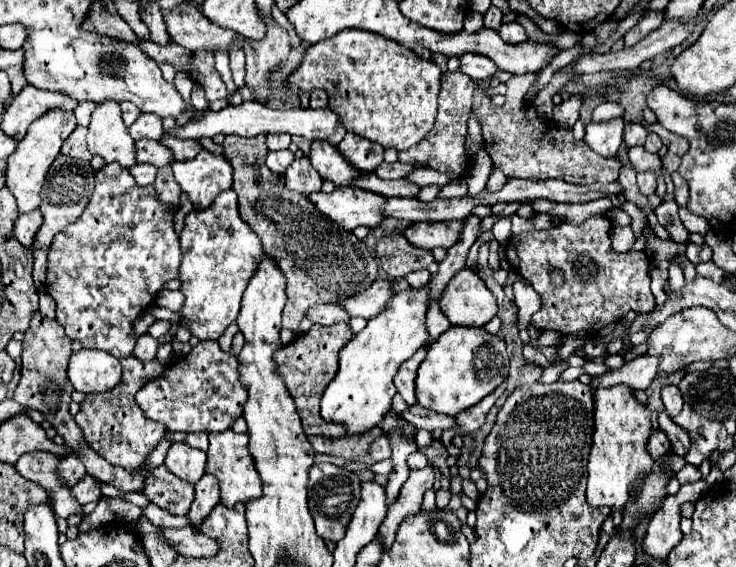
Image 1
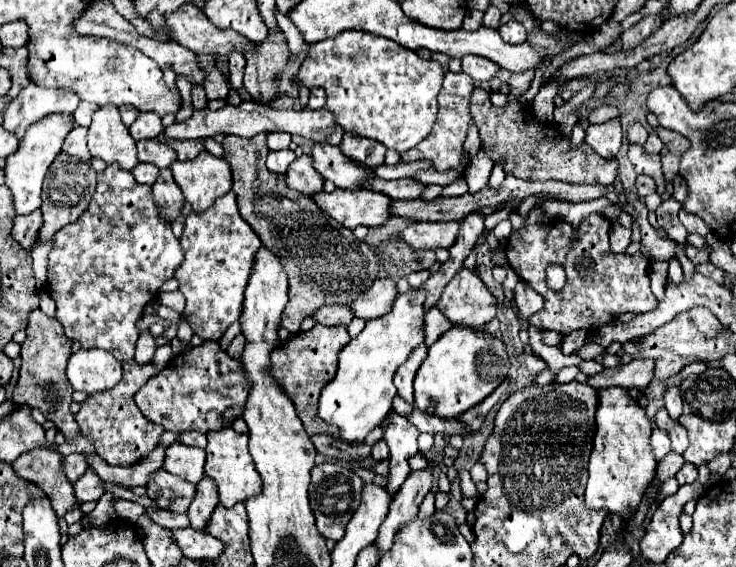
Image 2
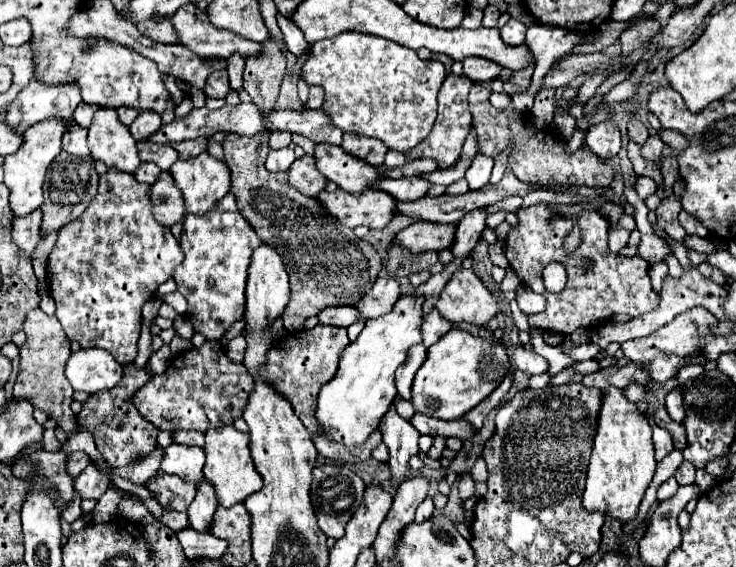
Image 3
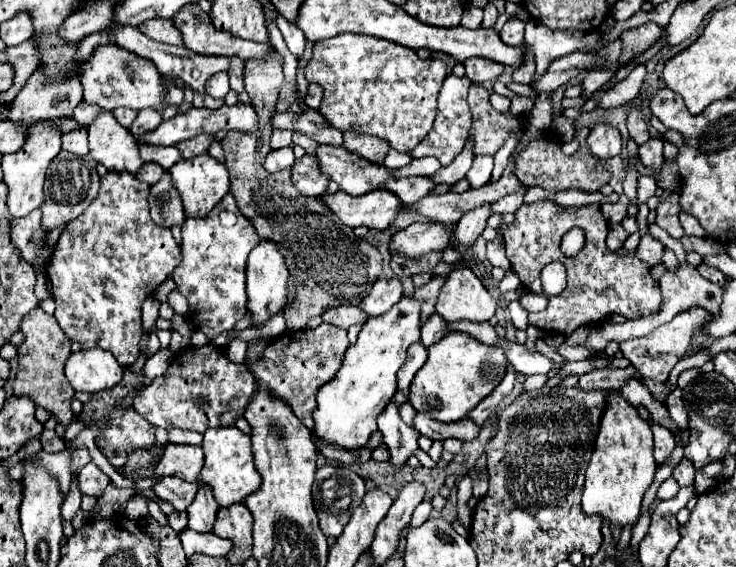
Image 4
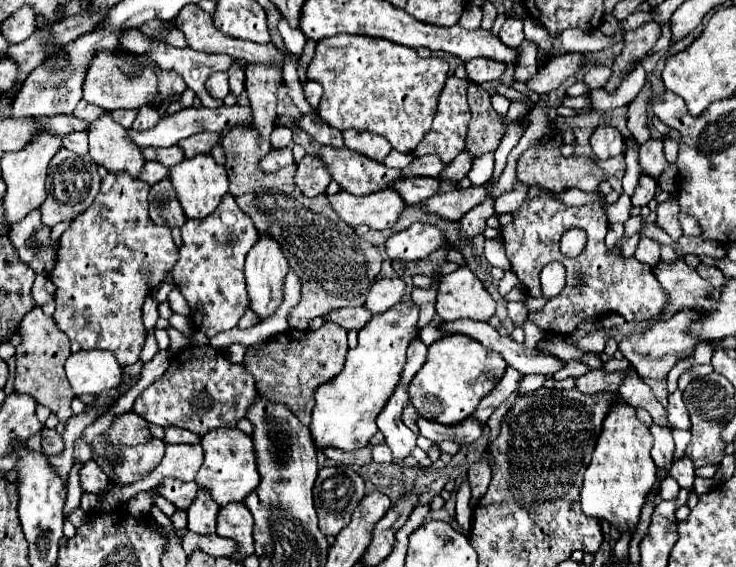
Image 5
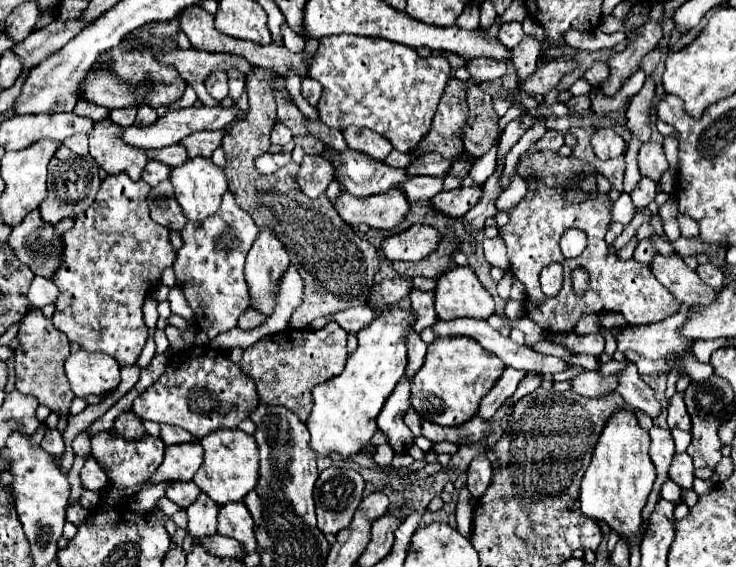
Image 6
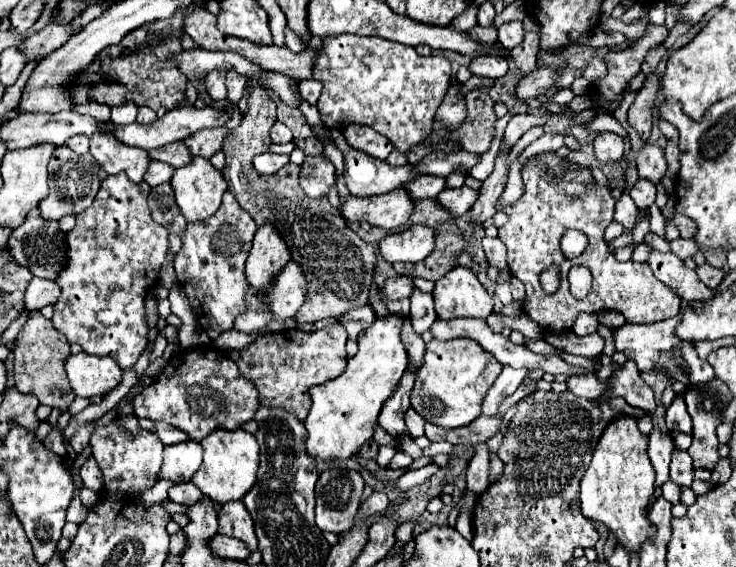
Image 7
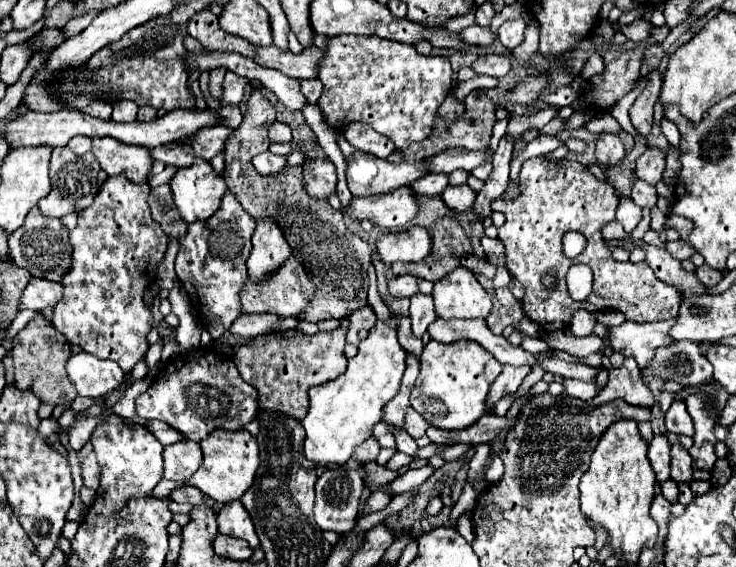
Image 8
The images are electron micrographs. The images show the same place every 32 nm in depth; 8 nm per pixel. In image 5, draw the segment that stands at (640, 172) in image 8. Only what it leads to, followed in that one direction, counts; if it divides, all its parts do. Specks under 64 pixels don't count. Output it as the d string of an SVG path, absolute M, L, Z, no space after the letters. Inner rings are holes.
M648 140L640 146L640 168L648 174L658 178L660 172L668 166L662 150L662 140Z

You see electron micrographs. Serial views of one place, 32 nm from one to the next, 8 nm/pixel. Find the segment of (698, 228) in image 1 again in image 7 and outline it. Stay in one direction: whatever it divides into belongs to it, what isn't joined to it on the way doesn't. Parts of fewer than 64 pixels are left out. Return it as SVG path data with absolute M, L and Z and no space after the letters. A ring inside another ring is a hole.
M676 214L676 216L672 218L672 222L678 226L682 238L692 238L692 236L696 234L696 222L694 222L694 220L688 220L686 216Z

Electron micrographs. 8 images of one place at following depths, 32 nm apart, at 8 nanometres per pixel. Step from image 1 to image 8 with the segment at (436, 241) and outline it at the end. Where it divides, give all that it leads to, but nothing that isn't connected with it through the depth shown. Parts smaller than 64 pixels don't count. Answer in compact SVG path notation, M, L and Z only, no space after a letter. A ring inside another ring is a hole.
M412 226L410 230L384 234L376 242L376 250L384 264L394 262L420 262L432 250L432 238L428 228Z

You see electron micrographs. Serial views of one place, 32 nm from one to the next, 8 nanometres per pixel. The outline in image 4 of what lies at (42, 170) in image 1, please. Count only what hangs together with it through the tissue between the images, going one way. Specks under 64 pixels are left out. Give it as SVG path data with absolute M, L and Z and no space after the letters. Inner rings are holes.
M52 120L40 122L28 130L28 140L24 142L24 148L14 154L6 154L2 160L4 170L4 184L8 186L8 210L12 218L28 216L32 210L40 208L44 202L44 180L46 180L46 168L52 162L54 156L60 152L60 136L62 132L56 128Z

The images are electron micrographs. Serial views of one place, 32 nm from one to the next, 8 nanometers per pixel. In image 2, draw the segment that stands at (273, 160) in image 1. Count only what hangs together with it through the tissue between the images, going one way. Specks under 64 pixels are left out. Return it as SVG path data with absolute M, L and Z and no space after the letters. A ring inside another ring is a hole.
M290 148L286 150L278 150L278 152L270 152L268 154L268 160L266 160L266 166L270 172L276 172L276 174L284 174L288 170L288 166L294 162L294 152Z

